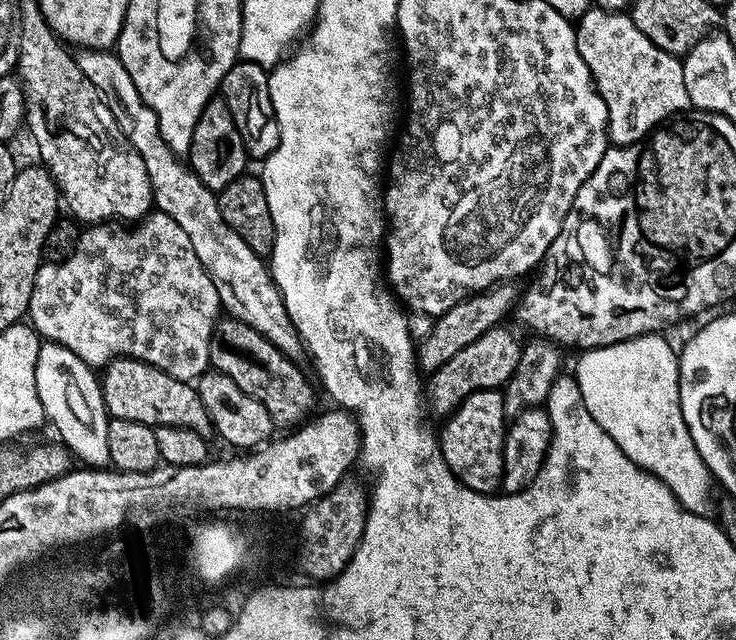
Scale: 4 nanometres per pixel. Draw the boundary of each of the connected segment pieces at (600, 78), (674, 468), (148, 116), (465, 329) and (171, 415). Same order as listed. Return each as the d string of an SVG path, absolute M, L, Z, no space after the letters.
M592 6L589 7L586 14L580 16L578 23L575 25L575 29L576 41L578 42L578 54L582 54L582 62L586 62L586 66L592 75L592 80L595 82L596 88L606 102L606 110L608 111L608 138L613 145L636 144L638 141L643 140L649 132L661 127L669 118L683 113L685 109L689 107L688 95L686 94L686 82L684 81L684 65L681 57L672 56L666 50L654 46L654 42L650 42L650 38L646 38L646 34L642 34L642 30L638 30L638 26L634 26L631 15L625 14L620 10L609 10Z
M660 334L635 336L632 340L581 351L574 375L578 388L582 390L582 402L586 402L586 410L590 410L594 422L598 422L598 426L602 426L602 430L618 442L618 446L638 467L658 476L675 494L681 506L699 516L708 516L714 508L714 477L704 465L702 454L698 454L698 446L694 446L694 438L690 438L690 430L682 418L678 352L664 338Z
M85 48L77 51L75 58L82 74L90 78L94 90L98 90L106 102L110 114L114 114L122 134L126 134L134 150L142 154L146 174L150 174L153 205L174 218L174 222L178 222L178 226L185 230L194 254L198 255L198 260L218 290L221 307L236 320L243 320L252 329L258 330L276 349L282 350L284 356L295 361L301 359L306 349L286 313L285 300L273 281L267 263L227 226L216 201L217 193L210 191L192 173L191 167L172 152L170 146L166 146L162 130L158 130L158 117L154 110L150 110L150 106L146 106L142 94L138 94L138 86L134 86L134 78L130 78L126 66L122 66L120 57L112 50Z
M501 282L493 284L491 288L485 288L483 292L477 292L467 296L465 300L459 300L450 310L435 317L432 322L432 329L426 339L418 344L418 364L425 373L431 374L438 371L458 350L470 346L474 338L482 338L486 330L497 327L504 315L511 313L516 307L518 299L518 288L516 292L515 283Z
M131 358L110 360L103 372L101 392L109 417L129 419L130 422L156 428L189 428L205 438L213 435L212 418L206 406L202 404L202 398L189 381L179 380L153 364L144 364Z

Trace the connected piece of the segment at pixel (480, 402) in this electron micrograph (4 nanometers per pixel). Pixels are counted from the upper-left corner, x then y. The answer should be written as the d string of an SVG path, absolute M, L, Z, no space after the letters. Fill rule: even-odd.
M487 388L470 394L470 398L462 401L443 424L444 429L439 429L438 439L446 466L450 466L452 473L475 492L495 493L504 482L506 417L503 391Z

